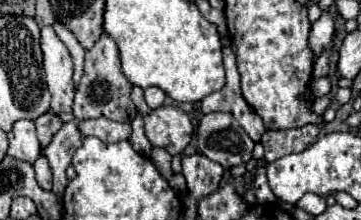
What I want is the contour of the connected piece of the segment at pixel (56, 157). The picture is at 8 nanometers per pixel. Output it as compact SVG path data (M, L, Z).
M65 122L61 130L51 138L51 142L43 148L43 156L49 160L51 172L53 172L53 192L63 196L67 188L67 176L65 170L71 164L73 152L81 146L83 136L79 134L77 122Z

